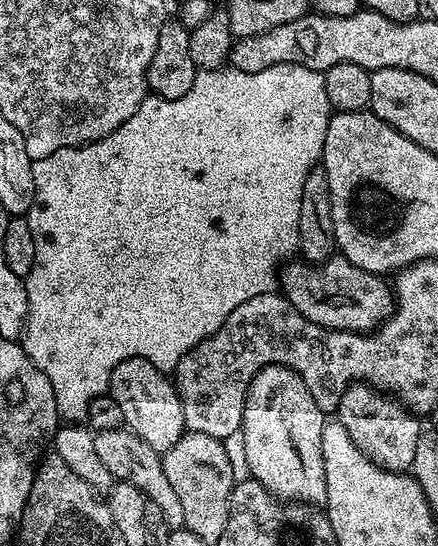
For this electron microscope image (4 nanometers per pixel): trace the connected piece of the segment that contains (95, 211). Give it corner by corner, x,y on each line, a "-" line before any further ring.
293,62
251,74
233,68
202,68
195,73
192,88
184,96
176,100
147,96
137,112
106,138
72,150
61,150
33,163
35,204
28,217
32,237
36,239
36,260
32,264
32,272
24,279
30,312
20,345
32,364
48,376
56,396
58,417
63,423
82,424
87,421
90,403
109,391
110,374
124,360
146,358
157,370
173,372
178,369
178,361
213,336
224,320
244,304
244,300
269,294
279,285
280,267
291,257
289,254
293,255
298,249
300,198
310,169
319,165
331,117
326,75
311,66

